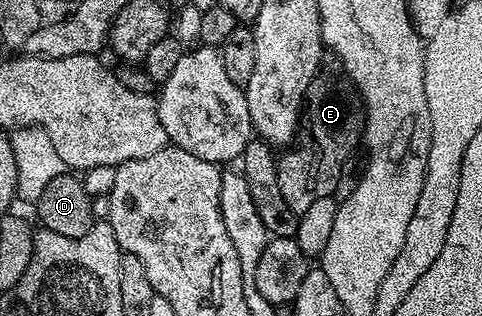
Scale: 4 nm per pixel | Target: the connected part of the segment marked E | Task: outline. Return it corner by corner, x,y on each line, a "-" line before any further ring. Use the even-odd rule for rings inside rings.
319,76
313,78
310,86
306,90
304,109
301,112
301,121
297,131
296,141
285,151
286,155
277,159
278,163
278,183
280,184
280,196
284,196
284,204
288,204
288,208
292,208
292,212
301,216
307,212
316,200
323,199
335,193
334,189
338,186
338,181
342,178
342,169
346,166
346,161
354,154
354,149
359,149
360,143
364,138
364,127
366,125
366,107
362,105
362,95
358,93
357,86
353,82
347,80
345,77
339,76
335,78
326,78

